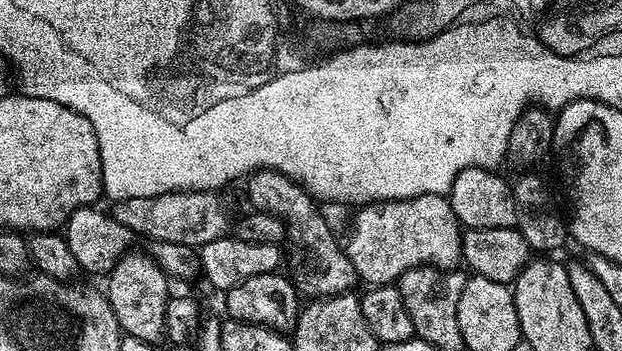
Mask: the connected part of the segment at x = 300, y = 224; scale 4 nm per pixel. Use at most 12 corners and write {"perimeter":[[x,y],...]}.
{"perimeter":[[260,168],[250,209],[284,220],[287,272],[302,297],[358,287],[318,201]]}

